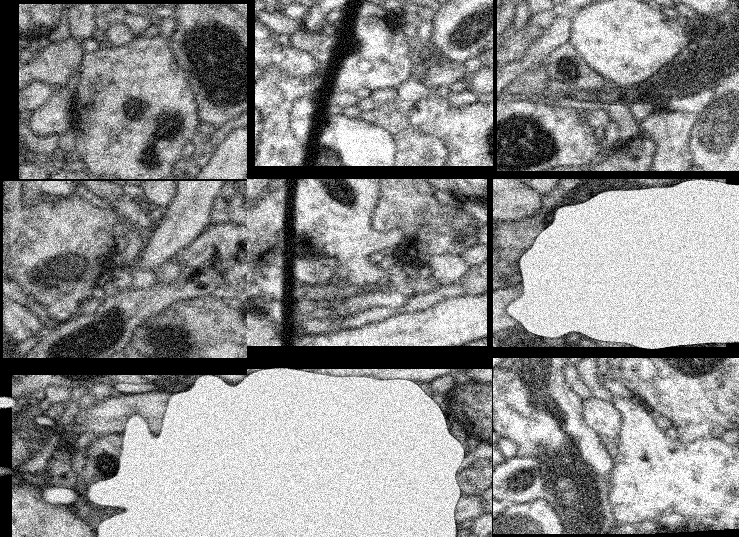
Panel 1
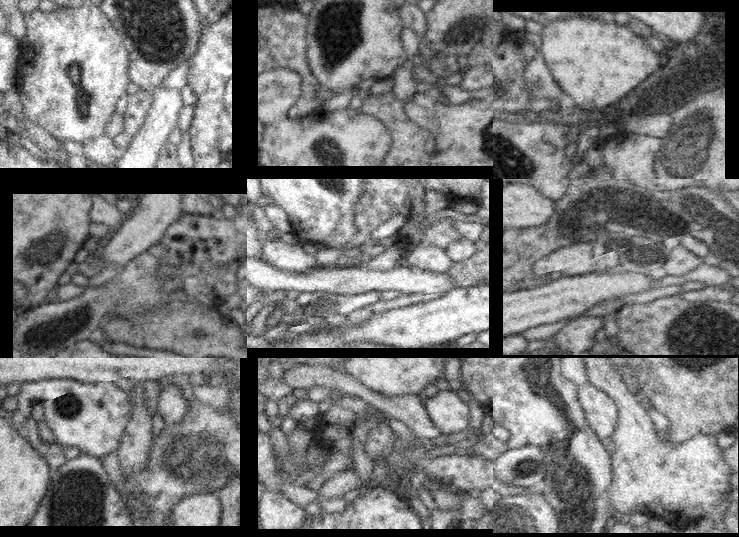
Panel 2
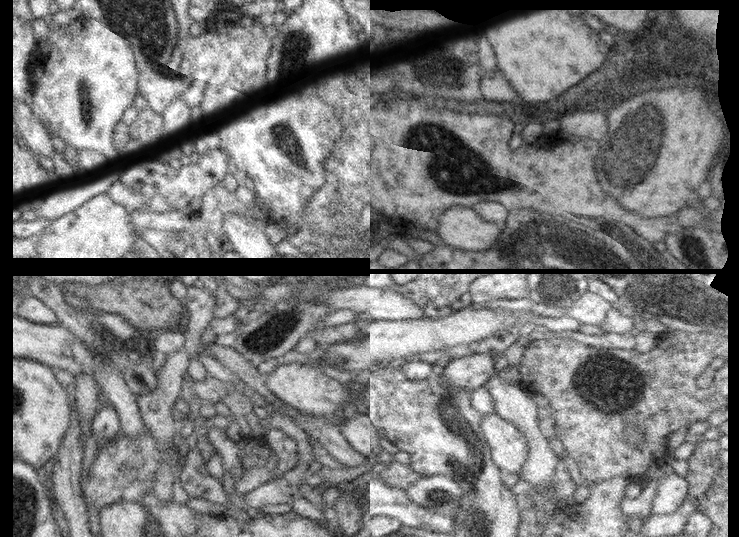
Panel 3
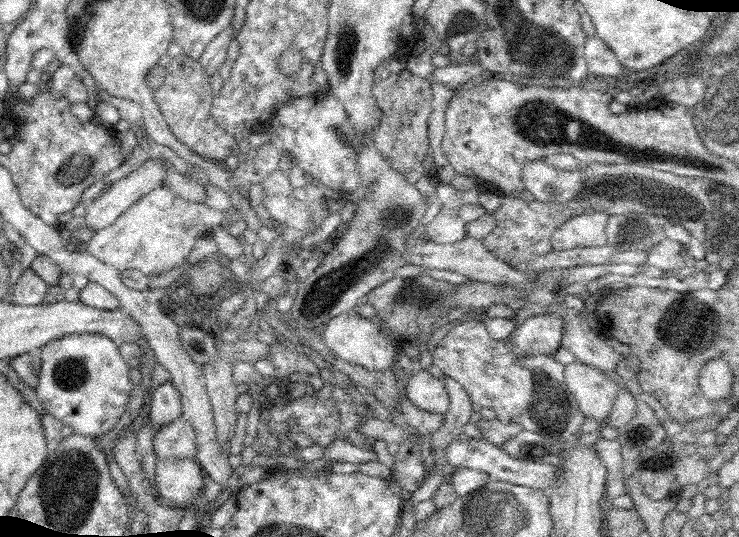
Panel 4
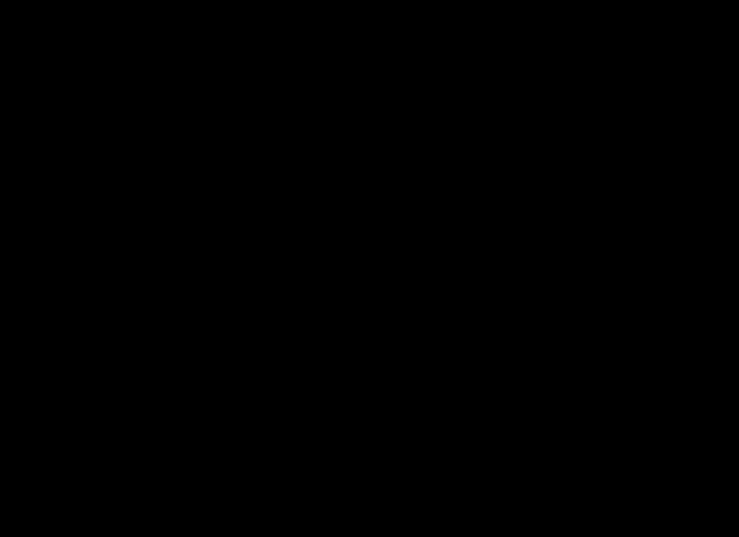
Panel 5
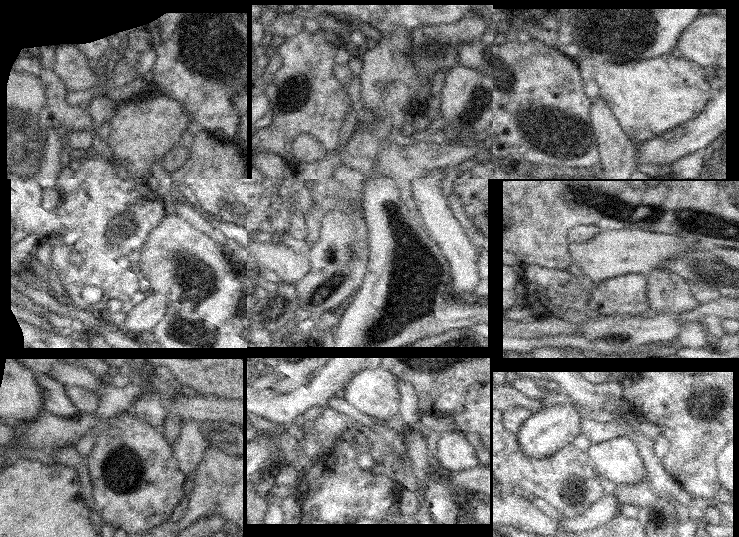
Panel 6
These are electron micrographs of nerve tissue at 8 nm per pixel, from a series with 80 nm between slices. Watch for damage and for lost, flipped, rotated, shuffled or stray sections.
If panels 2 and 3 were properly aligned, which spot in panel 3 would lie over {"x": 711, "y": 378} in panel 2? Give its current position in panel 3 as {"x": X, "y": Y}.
{"x": 624, "y": 427}

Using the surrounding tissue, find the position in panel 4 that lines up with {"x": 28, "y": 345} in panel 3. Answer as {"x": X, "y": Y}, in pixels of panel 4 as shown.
{"x": 92, "y": 327}

